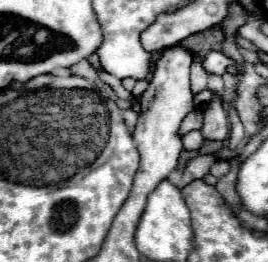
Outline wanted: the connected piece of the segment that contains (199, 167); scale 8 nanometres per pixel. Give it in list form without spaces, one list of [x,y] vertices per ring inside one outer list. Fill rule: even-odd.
[[[209,154],[209,156],[197,156],[197,158],[193,158],[193,160],[187,164],[185,172],[181,174],[179,182],[175,182],[175,184],[181,188],[181,186],[193,182],[195,178],[203,178],[203,176],[209,172],[209,166],[211,166],[215,160],[217,160],[217,158],[211,156],[211,154]]]

